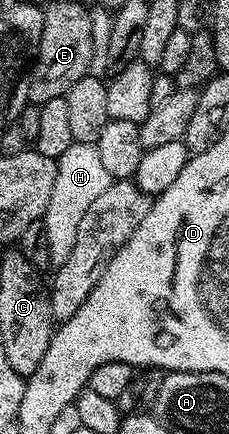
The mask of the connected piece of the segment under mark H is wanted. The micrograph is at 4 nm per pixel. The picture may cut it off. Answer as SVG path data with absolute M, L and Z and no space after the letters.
M73 142L62 156L56 159L56 175L54 176L54 192L50 192L50 204L46 204L46 212L43 216L43 224L46 228L46 242L50 244L50 263L53 267L66 264L66 259L70 257L70 252L74 248L74 239L78 237L78 228L82 225L82 216L86 216L86 211L106 188L110 188L113 178L110 172L106 172L106 167L102 165L102 160L98 157L98 148L91 142Z

